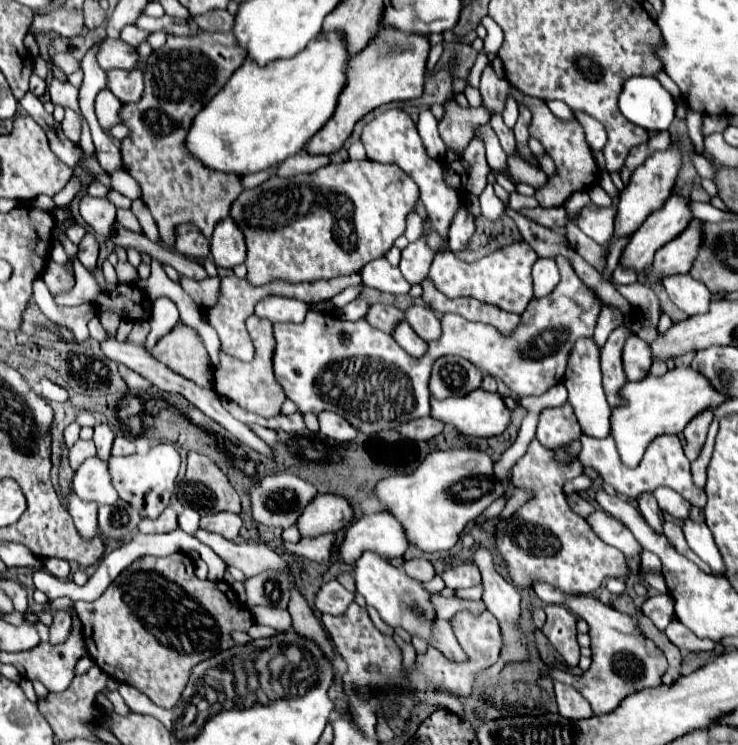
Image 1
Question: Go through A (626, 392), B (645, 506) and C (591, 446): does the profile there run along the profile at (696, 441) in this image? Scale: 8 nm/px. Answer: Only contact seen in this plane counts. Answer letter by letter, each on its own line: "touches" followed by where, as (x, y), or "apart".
A: touches (694, 416)
B: apart
C: touches (685, 454)

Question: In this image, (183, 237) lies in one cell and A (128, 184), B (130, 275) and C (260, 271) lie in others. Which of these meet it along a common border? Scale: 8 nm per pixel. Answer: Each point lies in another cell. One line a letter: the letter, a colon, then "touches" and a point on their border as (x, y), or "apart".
A: apart
B: apart
C: apart

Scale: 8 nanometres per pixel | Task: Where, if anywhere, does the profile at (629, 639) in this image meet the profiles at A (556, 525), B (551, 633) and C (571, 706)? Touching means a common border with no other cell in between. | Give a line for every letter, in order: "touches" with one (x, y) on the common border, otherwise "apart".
A: touches (560, 591)
B: touches (565, 607)
C: touches (578, 692)

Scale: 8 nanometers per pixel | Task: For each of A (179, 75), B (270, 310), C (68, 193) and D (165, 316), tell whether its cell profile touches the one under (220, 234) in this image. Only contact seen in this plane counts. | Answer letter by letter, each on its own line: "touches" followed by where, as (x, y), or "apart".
A: touches (216, 225)
B: apart
C: apart
D: apart

